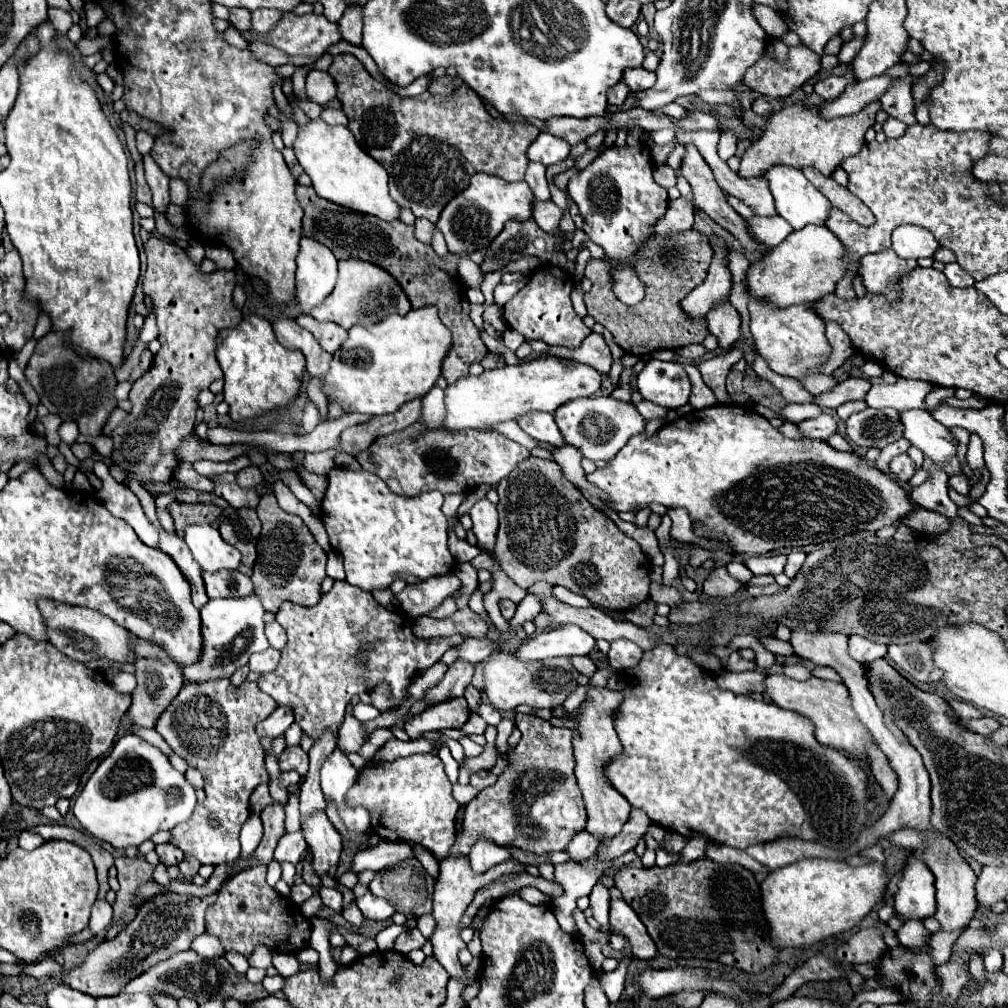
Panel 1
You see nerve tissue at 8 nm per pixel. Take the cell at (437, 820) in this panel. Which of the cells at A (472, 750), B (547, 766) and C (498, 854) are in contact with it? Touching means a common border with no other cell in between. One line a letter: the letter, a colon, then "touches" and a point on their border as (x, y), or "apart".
A: apart
B: touches (452, 845)
C: apart

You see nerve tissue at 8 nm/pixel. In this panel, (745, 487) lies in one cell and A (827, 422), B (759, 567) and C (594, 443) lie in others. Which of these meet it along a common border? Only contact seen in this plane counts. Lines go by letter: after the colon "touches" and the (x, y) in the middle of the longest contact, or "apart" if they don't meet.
A: touches (815, 438)
B: touches (754, 555)
C: touches (625, 444)

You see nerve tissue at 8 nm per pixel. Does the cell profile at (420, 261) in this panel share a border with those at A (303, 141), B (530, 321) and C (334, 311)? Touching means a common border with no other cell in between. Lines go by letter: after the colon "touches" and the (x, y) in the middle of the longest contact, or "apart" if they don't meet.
A: touches (350, 208)
B: apart
C: touches (385, 270)

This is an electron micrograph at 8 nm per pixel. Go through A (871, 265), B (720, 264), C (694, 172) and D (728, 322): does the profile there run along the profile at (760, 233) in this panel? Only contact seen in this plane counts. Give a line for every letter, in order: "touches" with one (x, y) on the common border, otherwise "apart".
A: apart
B: apart
C: touches (752, 237)
D: apart

